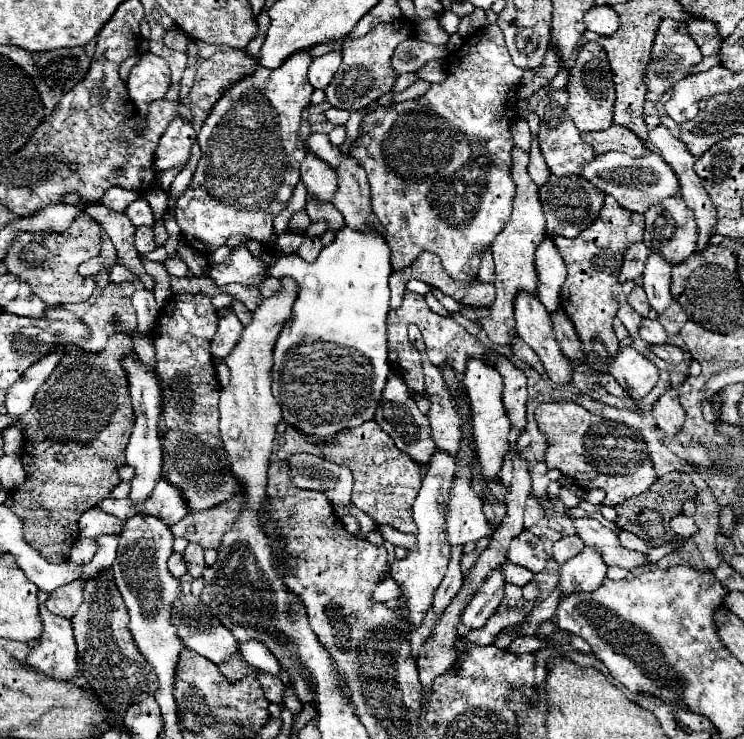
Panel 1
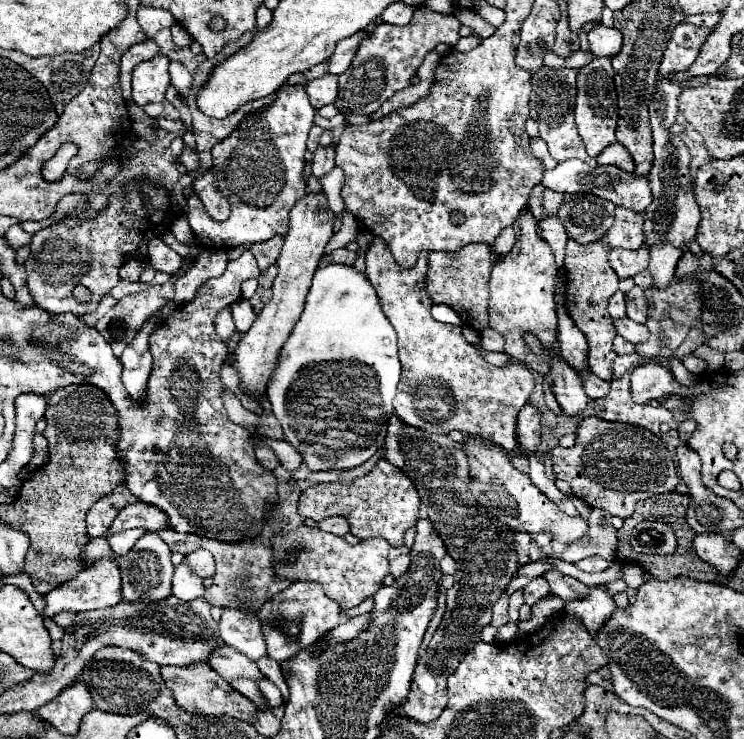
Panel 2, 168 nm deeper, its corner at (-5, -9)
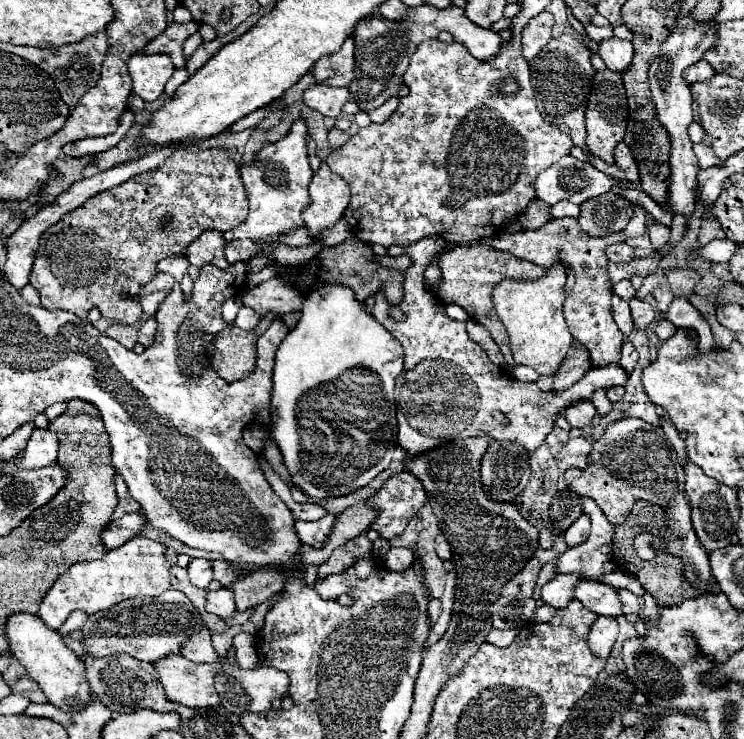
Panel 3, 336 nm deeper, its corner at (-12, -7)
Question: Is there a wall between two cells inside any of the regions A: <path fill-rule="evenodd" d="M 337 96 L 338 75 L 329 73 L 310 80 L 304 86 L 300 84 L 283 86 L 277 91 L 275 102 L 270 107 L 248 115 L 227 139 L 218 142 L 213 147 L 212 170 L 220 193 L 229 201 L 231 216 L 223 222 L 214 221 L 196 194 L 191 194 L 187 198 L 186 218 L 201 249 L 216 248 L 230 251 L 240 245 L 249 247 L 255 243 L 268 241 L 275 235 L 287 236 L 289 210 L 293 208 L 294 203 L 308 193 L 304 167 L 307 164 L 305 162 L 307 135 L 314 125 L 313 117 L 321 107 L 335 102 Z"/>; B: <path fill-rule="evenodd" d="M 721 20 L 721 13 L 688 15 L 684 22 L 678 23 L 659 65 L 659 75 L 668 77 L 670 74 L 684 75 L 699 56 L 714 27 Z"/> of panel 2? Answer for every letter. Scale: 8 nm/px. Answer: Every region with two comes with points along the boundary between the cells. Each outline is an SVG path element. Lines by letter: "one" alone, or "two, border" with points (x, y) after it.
A: two, border (304, 86), (303, 88), (310, 104), (316, 111)
B: two, border (684, 22), (699, 25), (713, 28)

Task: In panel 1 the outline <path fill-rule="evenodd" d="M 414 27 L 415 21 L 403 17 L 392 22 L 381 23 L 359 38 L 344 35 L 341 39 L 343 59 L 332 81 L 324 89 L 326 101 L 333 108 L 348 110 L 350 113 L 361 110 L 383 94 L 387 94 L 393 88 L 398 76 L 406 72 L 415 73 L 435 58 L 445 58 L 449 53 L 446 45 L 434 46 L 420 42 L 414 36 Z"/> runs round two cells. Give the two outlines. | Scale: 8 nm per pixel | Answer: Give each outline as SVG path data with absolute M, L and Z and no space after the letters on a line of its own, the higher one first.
M403 17L381 23L359 38L344 35L341 39L343 59L332 81L324 89L326 101L333 108L341 108L351 113L365 108L372 101L387 94L397 79L392 69L391 56L400 43L415 34L414 27L415 21Z
M414 35L395 48L391 56L391 65L395 76L415 73L420 70L427 62L435 58L443 59L449 53L445 46L434 46L426 42L420 42Z

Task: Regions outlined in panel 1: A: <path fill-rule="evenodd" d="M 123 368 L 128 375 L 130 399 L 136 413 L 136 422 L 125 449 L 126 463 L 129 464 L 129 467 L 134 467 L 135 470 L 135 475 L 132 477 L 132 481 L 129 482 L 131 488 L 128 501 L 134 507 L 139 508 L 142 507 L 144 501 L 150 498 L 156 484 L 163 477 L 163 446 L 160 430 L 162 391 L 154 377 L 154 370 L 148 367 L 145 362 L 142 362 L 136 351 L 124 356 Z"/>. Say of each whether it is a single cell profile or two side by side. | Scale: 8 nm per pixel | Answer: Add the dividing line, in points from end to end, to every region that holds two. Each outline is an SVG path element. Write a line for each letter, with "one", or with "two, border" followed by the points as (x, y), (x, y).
A: one

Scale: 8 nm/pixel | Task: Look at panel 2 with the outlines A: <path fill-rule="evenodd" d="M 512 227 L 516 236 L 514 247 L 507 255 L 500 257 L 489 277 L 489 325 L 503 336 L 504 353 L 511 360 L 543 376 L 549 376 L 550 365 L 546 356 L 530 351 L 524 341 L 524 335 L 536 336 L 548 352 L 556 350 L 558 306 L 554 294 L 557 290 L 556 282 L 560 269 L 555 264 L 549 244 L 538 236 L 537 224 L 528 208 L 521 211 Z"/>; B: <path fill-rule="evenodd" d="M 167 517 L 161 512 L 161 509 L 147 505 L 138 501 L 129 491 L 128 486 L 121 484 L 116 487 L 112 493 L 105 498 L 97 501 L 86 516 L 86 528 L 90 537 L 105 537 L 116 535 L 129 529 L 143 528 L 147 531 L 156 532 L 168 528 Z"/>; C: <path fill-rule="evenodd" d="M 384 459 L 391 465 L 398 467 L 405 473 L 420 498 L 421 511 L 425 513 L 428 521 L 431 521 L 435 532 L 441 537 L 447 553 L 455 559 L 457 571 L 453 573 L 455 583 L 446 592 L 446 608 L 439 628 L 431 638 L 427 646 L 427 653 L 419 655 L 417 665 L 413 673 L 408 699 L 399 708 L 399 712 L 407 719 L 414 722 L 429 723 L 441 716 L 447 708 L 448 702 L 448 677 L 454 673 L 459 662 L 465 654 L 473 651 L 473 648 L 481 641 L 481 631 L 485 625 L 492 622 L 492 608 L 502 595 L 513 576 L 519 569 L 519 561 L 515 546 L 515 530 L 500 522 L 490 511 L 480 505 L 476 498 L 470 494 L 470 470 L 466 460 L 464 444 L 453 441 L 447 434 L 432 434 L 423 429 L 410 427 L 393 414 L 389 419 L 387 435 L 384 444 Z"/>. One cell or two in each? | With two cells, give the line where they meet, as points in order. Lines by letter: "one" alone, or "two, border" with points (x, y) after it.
A: one
B: two, border (138, 502), (126, 506), (112, 520), (104, 531), (104, 535)
C: one

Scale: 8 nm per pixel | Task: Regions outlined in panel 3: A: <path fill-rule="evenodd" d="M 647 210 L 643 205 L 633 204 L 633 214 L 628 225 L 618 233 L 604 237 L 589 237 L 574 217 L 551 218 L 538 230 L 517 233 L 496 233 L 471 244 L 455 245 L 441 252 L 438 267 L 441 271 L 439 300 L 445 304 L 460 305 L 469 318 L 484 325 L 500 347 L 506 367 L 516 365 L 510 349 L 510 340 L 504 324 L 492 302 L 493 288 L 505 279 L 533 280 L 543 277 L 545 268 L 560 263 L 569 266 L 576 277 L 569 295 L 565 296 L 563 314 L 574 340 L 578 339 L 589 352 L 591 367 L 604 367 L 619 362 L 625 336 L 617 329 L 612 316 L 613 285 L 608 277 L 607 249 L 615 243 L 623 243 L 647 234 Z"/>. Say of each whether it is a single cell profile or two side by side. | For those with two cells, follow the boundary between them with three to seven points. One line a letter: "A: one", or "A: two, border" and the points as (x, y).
A: two, border (476, 242), (489, 244), (500, 250), (507, 250), (515, 256), (535, 262), (544, 268)

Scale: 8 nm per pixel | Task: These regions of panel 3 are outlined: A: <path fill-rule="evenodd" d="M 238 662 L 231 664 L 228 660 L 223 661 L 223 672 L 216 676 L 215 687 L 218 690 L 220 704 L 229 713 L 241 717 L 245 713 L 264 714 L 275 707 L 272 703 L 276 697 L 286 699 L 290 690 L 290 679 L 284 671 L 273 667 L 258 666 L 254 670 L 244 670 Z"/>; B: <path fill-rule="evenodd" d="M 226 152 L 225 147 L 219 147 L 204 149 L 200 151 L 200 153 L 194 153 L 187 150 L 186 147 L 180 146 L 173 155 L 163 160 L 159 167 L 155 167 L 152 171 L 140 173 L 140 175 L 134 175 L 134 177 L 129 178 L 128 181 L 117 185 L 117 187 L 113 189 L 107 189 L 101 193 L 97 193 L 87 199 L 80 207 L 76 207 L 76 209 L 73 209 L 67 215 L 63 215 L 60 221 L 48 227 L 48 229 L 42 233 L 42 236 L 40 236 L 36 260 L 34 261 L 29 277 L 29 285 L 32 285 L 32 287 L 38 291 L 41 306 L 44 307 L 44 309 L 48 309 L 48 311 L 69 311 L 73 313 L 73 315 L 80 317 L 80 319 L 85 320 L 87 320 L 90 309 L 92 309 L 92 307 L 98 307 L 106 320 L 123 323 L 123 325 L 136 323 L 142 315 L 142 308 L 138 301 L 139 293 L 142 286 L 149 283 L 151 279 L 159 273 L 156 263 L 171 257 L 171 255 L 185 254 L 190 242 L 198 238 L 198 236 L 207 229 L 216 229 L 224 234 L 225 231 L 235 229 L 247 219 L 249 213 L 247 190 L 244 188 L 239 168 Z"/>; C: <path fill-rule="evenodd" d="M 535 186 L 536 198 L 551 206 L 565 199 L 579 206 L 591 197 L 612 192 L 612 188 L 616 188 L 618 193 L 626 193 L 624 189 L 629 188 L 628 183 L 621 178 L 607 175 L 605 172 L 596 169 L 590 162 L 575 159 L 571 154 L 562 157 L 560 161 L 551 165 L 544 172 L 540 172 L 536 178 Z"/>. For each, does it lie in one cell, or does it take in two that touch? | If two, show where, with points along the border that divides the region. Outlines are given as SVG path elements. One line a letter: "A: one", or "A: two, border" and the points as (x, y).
A: one
B: one
C: one

